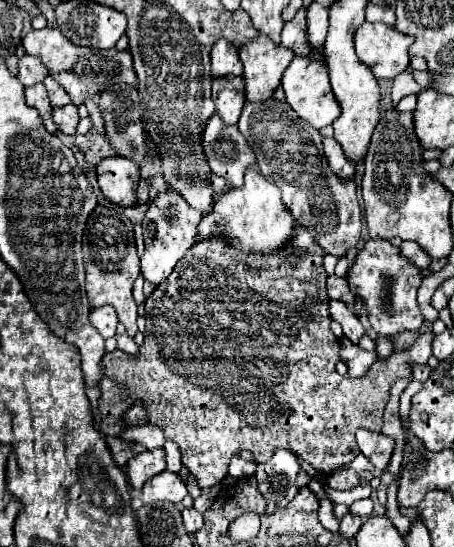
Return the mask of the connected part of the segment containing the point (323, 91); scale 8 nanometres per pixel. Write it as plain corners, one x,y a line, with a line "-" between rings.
295,57
287,67
287,71
283,73
281,87
285,91
287,103
295,109
295,113
315,129
323,129
339,117
339,103
331,91
325,63
315,63
315,59
307,57

